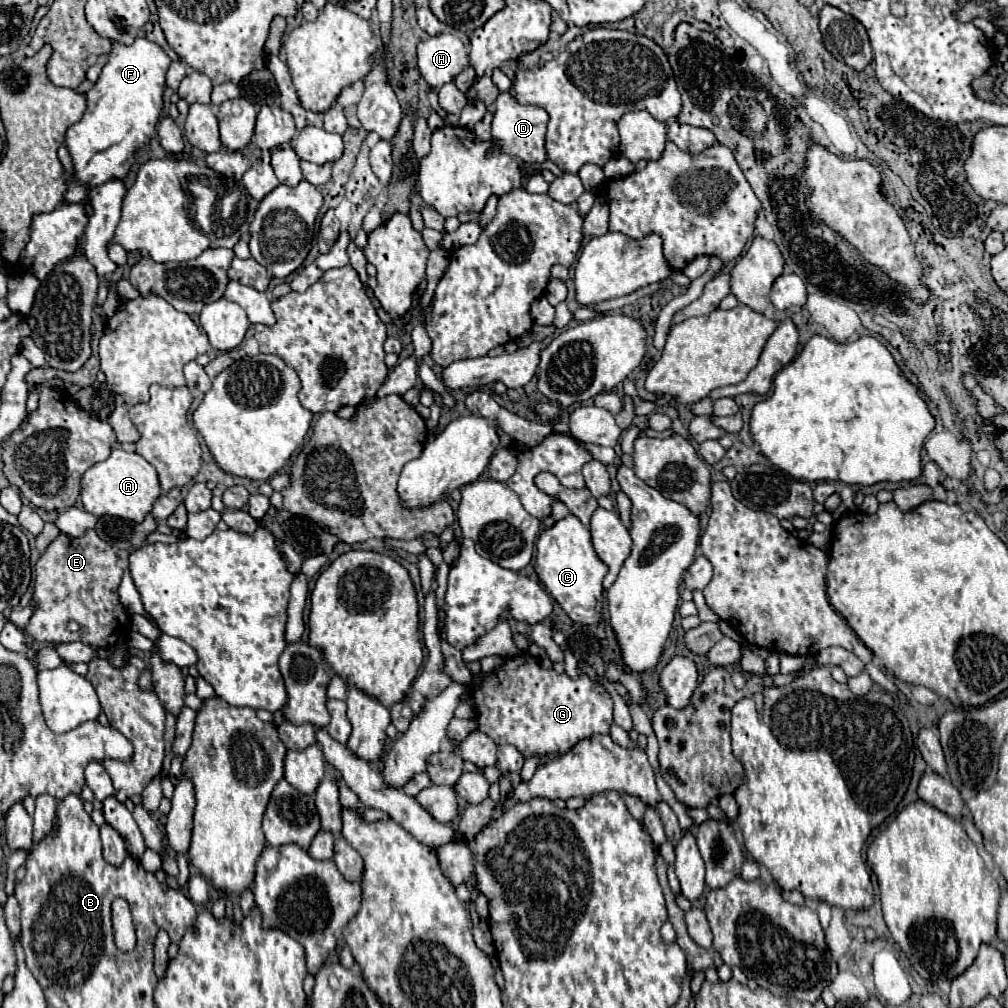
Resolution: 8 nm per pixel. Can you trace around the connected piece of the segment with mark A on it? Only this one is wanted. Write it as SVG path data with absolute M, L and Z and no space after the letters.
M120 447L112 449L106 461L94 463L80 479L80 501L84 509L92 515L112 515L142 523L142 519L152 511L152 503L160 497L160 483L154 467L142 459L138 453L128 453Z

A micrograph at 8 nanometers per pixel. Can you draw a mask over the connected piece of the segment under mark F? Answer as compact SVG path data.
M138 37L130 47L112 45L110 61L94 87L86 93L88 109L84 117L66 133L66 147L72 155L76 175L68 179L64 201L80 203L90 187L124 179L136 161L136 151L144 149L156 133L156 123L162 111L164 75L170 67L170 57L146 37Z

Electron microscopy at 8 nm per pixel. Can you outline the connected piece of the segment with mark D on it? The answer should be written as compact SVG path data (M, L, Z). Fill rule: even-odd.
M500 93L494 101L494 119L492 119L492 139L500 151L522 159L524 163L542 163L546 161L544 135L546 135L548 115L542 107L522 107L510 93Z

